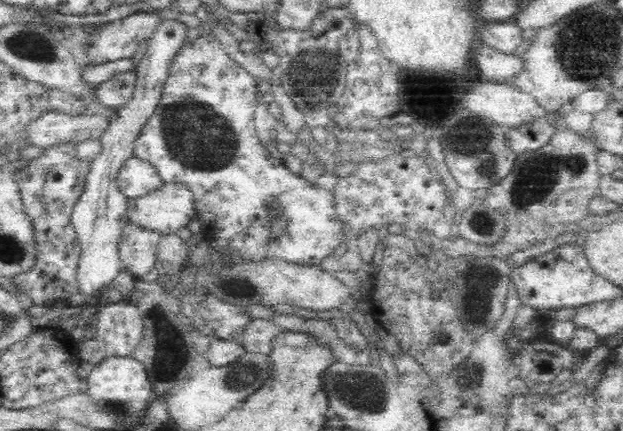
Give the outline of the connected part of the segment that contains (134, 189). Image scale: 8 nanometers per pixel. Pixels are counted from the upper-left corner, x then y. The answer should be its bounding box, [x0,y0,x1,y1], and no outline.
[118,156,165,200]

